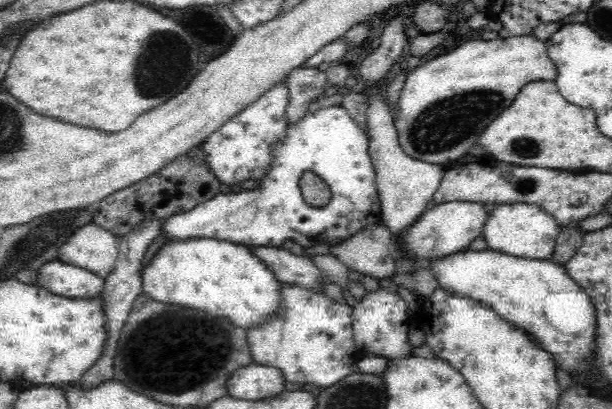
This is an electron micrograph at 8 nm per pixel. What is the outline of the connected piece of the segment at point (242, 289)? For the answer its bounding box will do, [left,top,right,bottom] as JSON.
[143,237,281,329]

